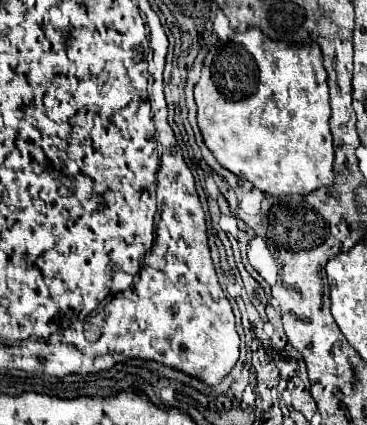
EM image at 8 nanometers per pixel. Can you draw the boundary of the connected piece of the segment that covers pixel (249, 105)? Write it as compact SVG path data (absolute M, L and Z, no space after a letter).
M259 28L235 32L229 42L219 42L209 48L201 78L195 84L195 104L203 142L217 162L235 176L249 180L265 194L309 194L321 186L333 184L327 72L317 42L289 44L271 40Z

